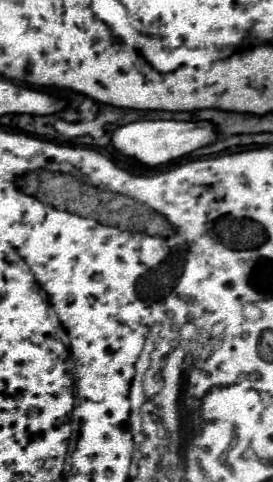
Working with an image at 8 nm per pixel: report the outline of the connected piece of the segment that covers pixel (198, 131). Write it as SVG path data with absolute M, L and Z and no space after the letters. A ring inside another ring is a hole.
M134 121L128 125L118 127L112 133L112 145L126 157L134 157L136 161L156 167L174 159L180 159L198 147L204 147L212 141L216 141L216 129L212 123L202 121L202 123L192 123L192 121Z

